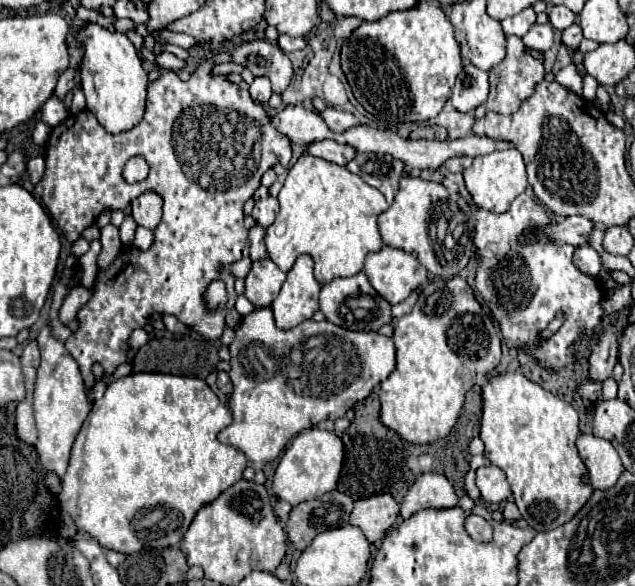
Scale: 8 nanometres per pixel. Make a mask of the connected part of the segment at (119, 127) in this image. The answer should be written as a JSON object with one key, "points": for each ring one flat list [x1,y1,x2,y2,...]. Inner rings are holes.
{"points":[[89,22,79,38,85,46,85,56,81,62,81,90,87,98,87,108,97,116,99,124,111,134,121,134,137,126,145,114,149,78,143,70,141,58,123,32,109,32,99,24]]}

